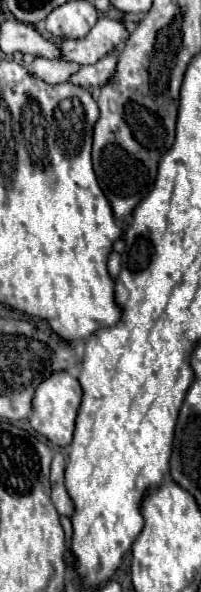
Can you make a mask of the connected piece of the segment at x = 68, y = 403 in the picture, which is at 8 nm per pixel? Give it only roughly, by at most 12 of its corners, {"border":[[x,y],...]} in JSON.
{"border":[[67,371],[35,391],[31,425],[69,447],[81,385]]}

